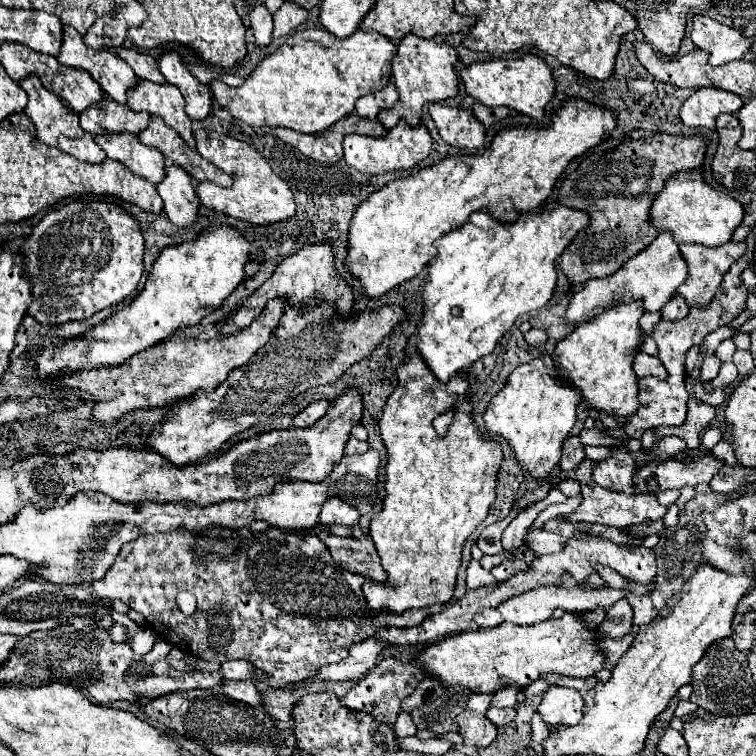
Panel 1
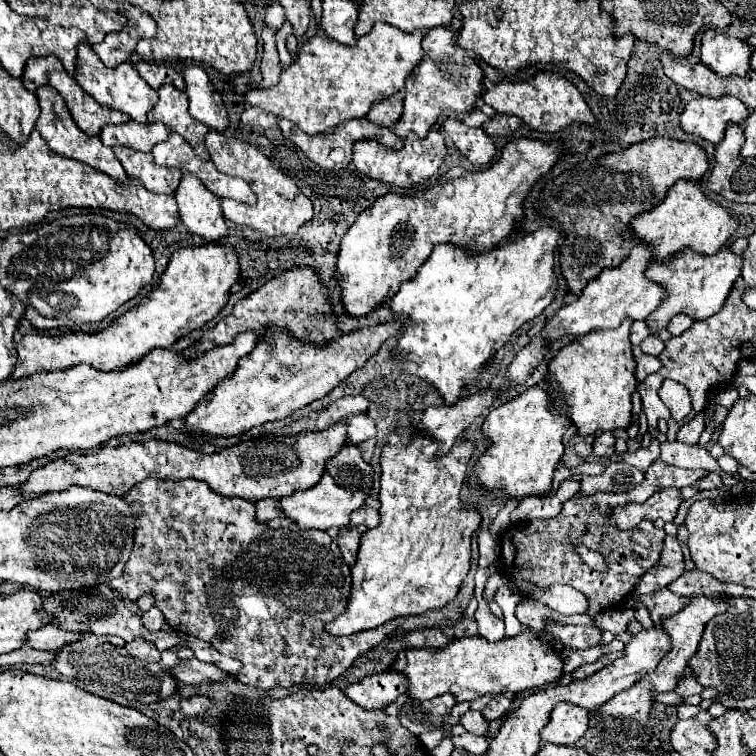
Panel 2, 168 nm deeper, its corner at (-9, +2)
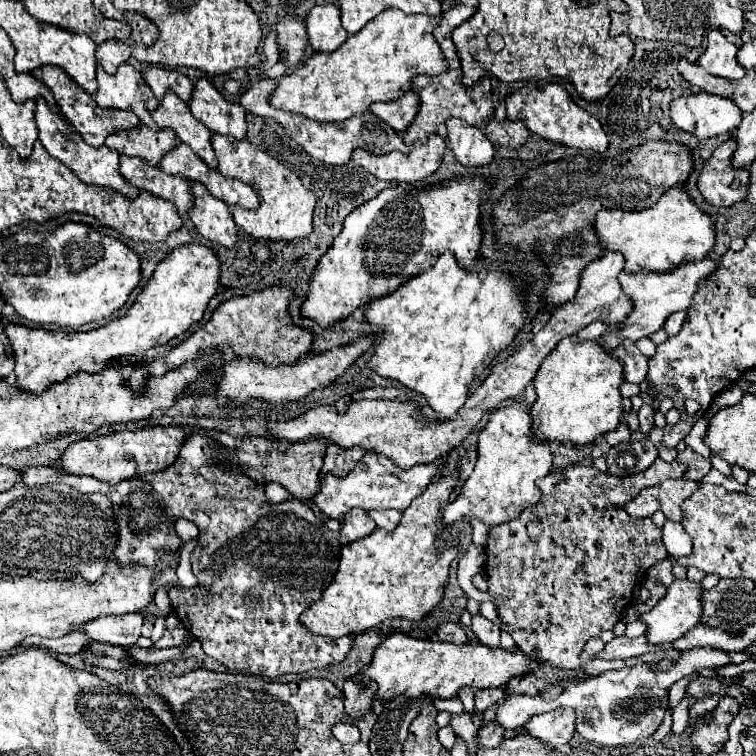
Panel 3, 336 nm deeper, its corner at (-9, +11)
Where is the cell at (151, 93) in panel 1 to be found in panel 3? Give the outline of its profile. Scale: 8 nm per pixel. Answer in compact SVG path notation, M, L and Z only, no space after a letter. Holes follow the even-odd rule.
M167 92L159 108L153 112L157 128L171 128L177 138L187 144L211 170L217 170L217 158L211 148L211 132L205 124L197 122L189 112L189 106L179 100L173 92Z

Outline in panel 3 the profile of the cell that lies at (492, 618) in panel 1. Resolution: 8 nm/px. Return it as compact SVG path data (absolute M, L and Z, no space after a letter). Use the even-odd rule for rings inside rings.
M473 616L471 620L471 632L473 632L473 638L489 648L499 648L499 624L495 622L489 622L485 620L483 616Z

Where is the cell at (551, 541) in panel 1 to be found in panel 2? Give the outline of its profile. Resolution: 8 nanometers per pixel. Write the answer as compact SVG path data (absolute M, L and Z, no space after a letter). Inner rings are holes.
M577 545L577 547L575 547L575 553L577 553L591 569L595 569L595 571L599 571L599 573L605 573L605 571L607 571L607 561L605 561L605 557L603 557L599 551L593 551L593 549L585 547L585 545Z

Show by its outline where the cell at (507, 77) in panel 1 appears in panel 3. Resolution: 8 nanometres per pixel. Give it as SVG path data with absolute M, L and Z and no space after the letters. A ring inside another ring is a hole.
M549 82L547 86L525 86L507 98L507 118L521 120L533 134L551 140L555 144L563 144L575 150L593 150L607 152L609 140L601 130L601 122L589 112L581 110L559 84Z

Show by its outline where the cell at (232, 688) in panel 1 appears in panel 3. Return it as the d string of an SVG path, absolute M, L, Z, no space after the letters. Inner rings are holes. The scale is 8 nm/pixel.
M129 646L129 656L133 656L133 660L143 662L143 664L159 664L163 660L173 660L177 656L181 656L181 648L167 648L167 650L159 650L159 648L139 648L139 646Z

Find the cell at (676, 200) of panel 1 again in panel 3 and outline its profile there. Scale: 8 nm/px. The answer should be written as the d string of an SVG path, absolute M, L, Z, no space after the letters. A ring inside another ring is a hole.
M683 186L667 190L651 208L641 212L601 210L593 222L599 244L625 256L627 272L667 272L681 264L701 260L715 244L715 222L701 212Z

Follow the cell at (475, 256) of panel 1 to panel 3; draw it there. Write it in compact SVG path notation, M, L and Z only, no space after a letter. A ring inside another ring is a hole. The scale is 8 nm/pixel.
M441 254L441 258L429 272L413 276L393 294L377 298L365 308L363 322L375 324L379 328L375 352L369 358L367 366L375 374L423 394L427 404L437 414L441 414L441 418L449 420L465 404L473 380L491 366L493 358L513 342L519 328L527 318L531 318L531 314L523 314L523 294L519 292L517 280L511 280L509 276L511 274L507 268L499 268L493 272L465 272L457 264L453 254Z

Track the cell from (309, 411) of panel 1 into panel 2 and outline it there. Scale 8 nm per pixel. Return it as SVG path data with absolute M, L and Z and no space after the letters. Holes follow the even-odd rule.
M341 397L333 405L321 411L317 419L319 429L327 429L329 425L337 423L339 419L347 419L353 413L365 413L369 407L369 401L365 397Z

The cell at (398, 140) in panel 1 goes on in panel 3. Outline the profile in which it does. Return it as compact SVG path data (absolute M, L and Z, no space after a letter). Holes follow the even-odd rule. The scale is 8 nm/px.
M433 134L429 138L429 142L417 142L411 150L411 154L401 154L401 152L391 152L391 154L383 154L383 156L373 156L361 148L357 148L353 152L353 160L369 170L371 174L375 174L379 180L399 180L399 182L419 182L423 178L427 178L429 174L433 174L441 160L443 160L443 152L445 152L445 142L441 140L441 136Z

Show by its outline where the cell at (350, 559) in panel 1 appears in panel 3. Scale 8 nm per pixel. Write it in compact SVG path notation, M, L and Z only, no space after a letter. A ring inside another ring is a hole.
M353 508L345 514L343 518L343 528L341 528L341 544L349 544L355 540L361 540L365 536L369 536L375 530L377 524L373 524L373 520L367 516L365 510L361 508Z

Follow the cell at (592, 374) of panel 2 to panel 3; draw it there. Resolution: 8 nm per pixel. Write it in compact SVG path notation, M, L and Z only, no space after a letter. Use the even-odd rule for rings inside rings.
M565 338L541 362L535 386L535 404L531 406L531 438L533 442L569 442L591 444L601 434L615 430L621 422L623 406L619 386L623 384L623 364L605 352L599 342Z

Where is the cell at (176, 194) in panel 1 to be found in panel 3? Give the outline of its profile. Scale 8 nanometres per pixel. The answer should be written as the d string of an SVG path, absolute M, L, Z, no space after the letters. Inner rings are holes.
M191 184L195 206L189 210L197 232L225 248L233 248L239 240L239 228L231 216L229 206L223 200L217 200L209 194L203 184Z

